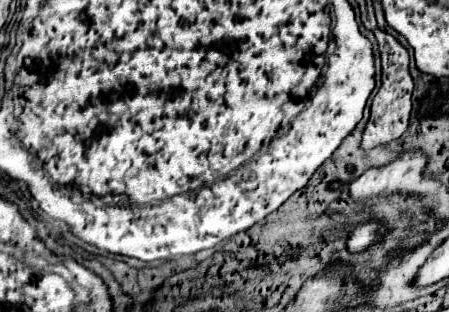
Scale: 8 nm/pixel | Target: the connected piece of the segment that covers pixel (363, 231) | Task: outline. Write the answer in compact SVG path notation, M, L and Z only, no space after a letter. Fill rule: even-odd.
M371 222L371 224L361 224L361 226L357 226L357 228L353 230L349 242L347 242L349 250L351 250L351 252L359 252L359 250L367 248L367 246L375 240L377 232L379 232L379 224L373 224L373 222Z

